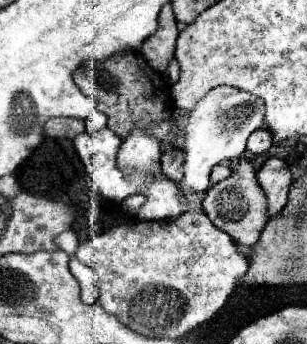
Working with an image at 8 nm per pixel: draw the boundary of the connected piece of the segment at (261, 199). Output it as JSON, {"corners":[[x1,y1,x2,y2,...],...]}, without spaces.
{"corners":[[240,159,238,167,234,169,230,179,224,179,216,185,212,185,204,195,204,211,210,217,210,221,228,233,236,243,252,247,260,239,262,229,268,223,268,203,262,187,256,183,256,171,248,159]]}

